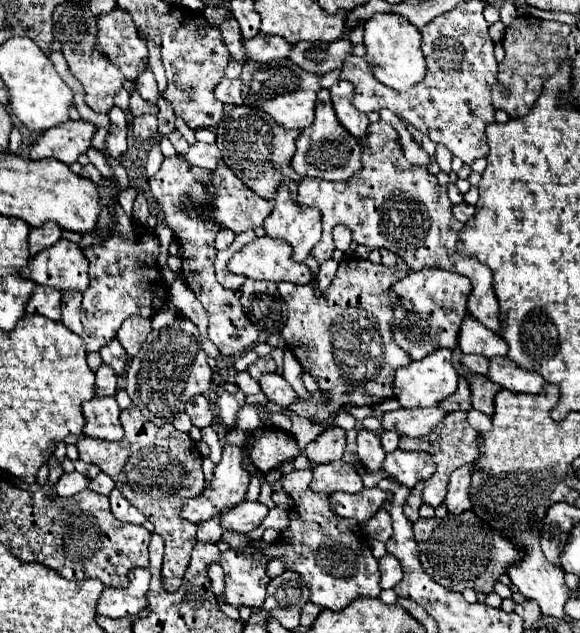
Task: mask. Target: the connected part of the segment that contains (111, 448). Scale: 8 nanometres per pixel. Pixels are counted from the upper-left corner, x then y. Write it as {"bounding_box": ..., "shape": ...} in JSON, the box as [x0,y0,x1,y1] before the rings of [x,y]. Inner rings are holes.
{"bounding_box":[77,405,205,591],"shape":[[[137,405],[121,411],[121,421],[125,435],[121,441],[99,441],[97,437],[83,437],[77,441],[79,457],[87,463],[95,463],[107,473],[123,497],[135,505],[153,525],[155,533],[165,541],[163,555],[163,587],[167,591],[175,591],[181,585],[183,573],[189,565],[191,551],[195,547],[195,523],[183,521],[179,509],[183,509],[183,501],[191,497],[199,497],[205,489],[205,479],[201,471],[201,453],[193,443],[189,433],[177,431],[171,423],[155,425],[149,421]],[[131,449],[141,449],[141,455],[131,457]],[[147,449],[147,453],[143,453]]]}

